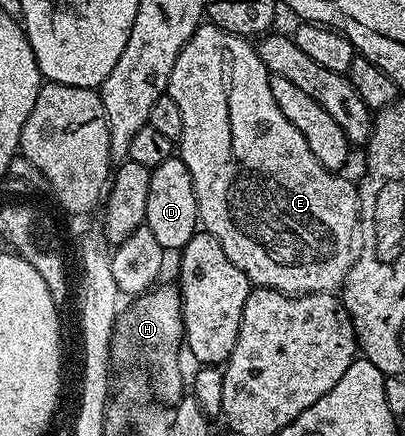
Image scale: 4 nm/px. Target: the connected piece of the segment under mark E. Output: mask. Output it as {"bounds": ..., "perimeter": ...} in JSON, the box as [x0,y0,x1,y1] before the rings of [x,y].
{"bounds":[166,22,361,296],"perimeter":[[[203,22],[194,34],[185,42],[183,49],[177,54],[177,60],[173,63],[173,72],[169,75],[166,95],[177,102],[181,109],[181,134],[177,141],[177,156],[185,162],[189,170],[189,178],[193,178],[193,190],[197,198],[197,210],[202,231],[213,234],[221,242],[221,250],[229,254],[229,262],[237,266],[249,277],[256,288],[272,288],[278,292],[284,292],[287,296],[304,296],[314,292],[330,292],[342,289],[343,282],[347,278],[347,271],[353,263],[353,251],[351,243],[357,240],[357,225],[361,219],[359,210],[359,189],[356,181],[346,180],[339,176],[338,171],[325,167],[309,150],[309,142],[305,142],[305,134],[281,114],[281,106],[273,99],[271,89],[271,73],[261,62],[256,45],[250,39],[242,36],[234,36],[232,32],[221,30],[215,24]]]}

